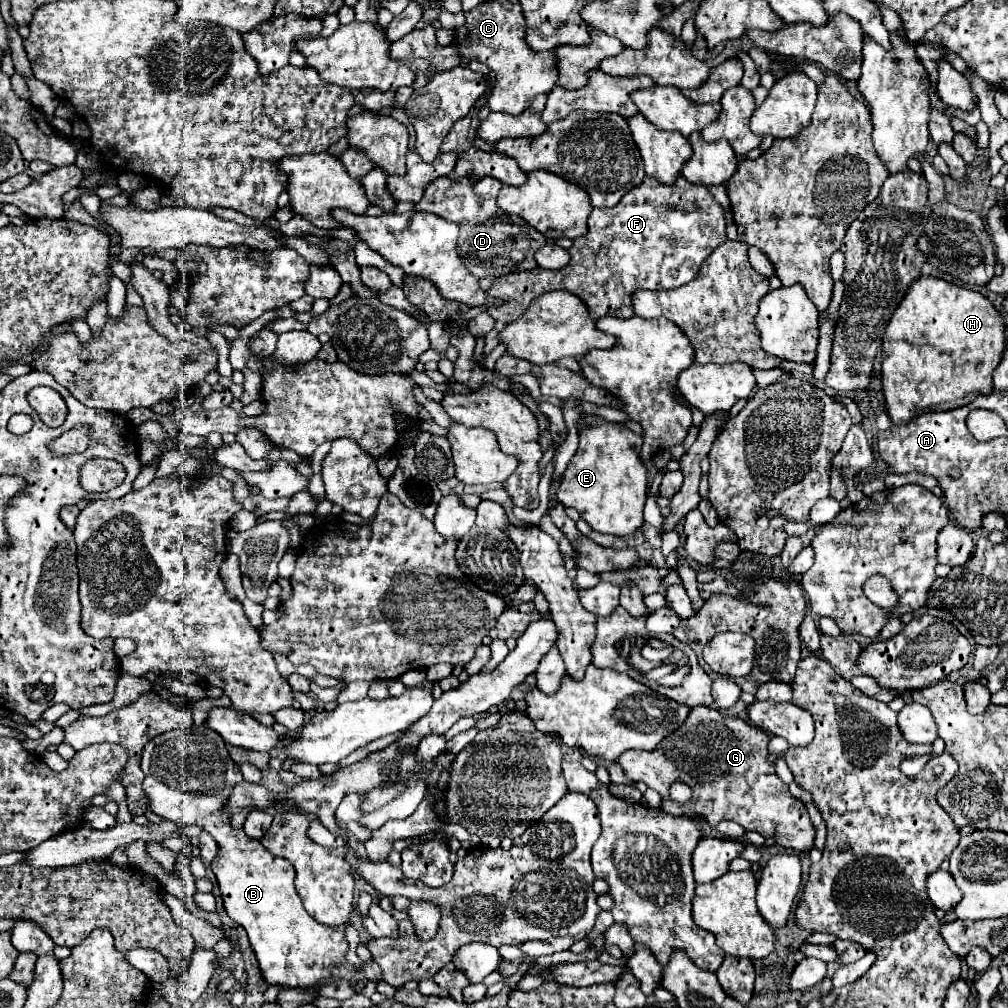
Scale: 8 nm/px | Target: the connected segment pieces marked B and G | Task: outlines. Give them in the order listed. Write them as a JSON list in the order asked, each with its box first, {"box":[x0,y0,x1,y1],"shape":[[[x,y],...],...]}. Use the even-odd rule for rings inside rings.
[{"box":[142,727,358,1001],"shape":[[[190,727],[180,731],[168,731],[152,741],[146,743],[142,753],[142,771],[144,781],[142,789],[148,797],[148,811],[172,819],[184,825],[200,825],[204,827],[220,845],[220,853],[216,855],[216,861],[212,861],[210,869],[216,875],[216,881],[220,885],[220,893],[224,899],[224,909],[232,921],[242,925],[248,933],[250,945],[254,949],[254,955],[260,965],[262,979],[268,985],[280,985],[284,989],[300,989],[300,991],[314,991],[318,997],[333,998],[344,1001],[356,991],[350,985],[350,977],[358,971],[352,967],[346,959],[348,953],[348,941],[346,941],[346,923],[338,927],[328,927],[312,919],[304,907],[302,901],[294,889],[294,869],[288,861],[274,857],[264,849],[260,841],[252,841],[246,837],[242,829],[232,829],[228,817],[222,813],[224,799],[228,793],[232,793],[234,785],[242,781],[240,767],[230,759],[228,747],[224,739],[208,729],[208,727]]]},{"box":[620,707,814,851],"shape":[[[692,707],[688,721],[672,733],[672,737],[666,737],[656,751],[628,751],[620,755],[620,767],[624,769],[624,775],[632,781],[644,781],[650,789],[658,791],[662,795],[662,809],[672,815],[688,815],[698,821],[708,823],[710,827],[718,825],[720,821],[736,821],[746,831],[756,831],[762,837],[774,837],[778,845],[794,851],[810,851],[814,847],[814,825],[808,817],[808,811],[802,801],[792,797],[786,783],[780,781],[780,777],[774,771],[774,765],[768,763],[768,743],[770,735],[762,729],[756,729],[754,725],[720,713],[712,707]],[[674,781],[684,781],[692,787],[692,799],[686,805],[676,805],[670,801],[668,787]]]}]

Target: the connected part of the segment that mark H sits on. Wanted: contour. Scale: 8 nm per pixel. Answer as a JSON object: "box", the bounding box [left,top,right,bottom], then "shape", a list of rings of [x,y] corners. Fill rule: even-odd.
{"box":[882,277,1006,425],"shape":[[[938,277],[914,281],[892,315],[882,337],[882,391],[892,423],[902,425],[926,411],[947,411],[974,401],[982,393],[992,393],[992,373],[1000,363],[1006,345],[1006,325],[996,307],[978,291],[964,289]]]}

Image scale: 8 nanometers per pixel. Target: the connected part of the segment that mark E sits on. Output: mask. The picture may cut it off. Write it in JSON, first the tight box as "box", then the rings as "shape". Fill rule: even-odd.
{"box":[556,415,648,537],"shape":[[[598,415],[580,417],[578,451],[568,463],[556,497],[566,507],[574,507],[582,519],[598,533],[626,537],[642,527],[642,509],[648,491],[648,473],[640,459],[642,437],[620,423],[610,423]]]}

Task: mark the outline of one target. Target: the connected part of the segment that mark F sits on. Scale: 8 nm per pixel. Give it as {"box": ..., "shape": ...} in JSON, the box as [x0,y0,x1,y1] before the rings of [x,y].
{"box":[488,177,728,323],"shape":[[[646,177],[644,185],[640,189],[632,189],[632,193],[626,193],[622,201],[612,209],[594,209],[588,217],[588,233],[574,239],[570,253],[570,263],[560,271],[548,271],[548,269],[534,269],[534,277],[530,277],[530,271],[514,271],[504,277],[500,277],[488,293],[492,297],[498,297],[506,303],[502,303],[500,309],[490,309],[488,313],[502,323],[512,323],[524,311],[528,311],[528,305],[538,299],[540,295],[556,289],[566,289],[580,299],[590,309],[590,317],[594,321],[602,317],[620,317],[628,319],[634,315],[632,307],[632,293],[638,289],[676,289],[688,281],[692,281],[702,261],[726,241],[726,225],[728,219],[724,215],[724,209],[716,203],[714,195],[708,189],[700,189],[700,185],[688,185],[684,177],[676,181],[676,189],[672,185],[660,185],[660,181]]]}

